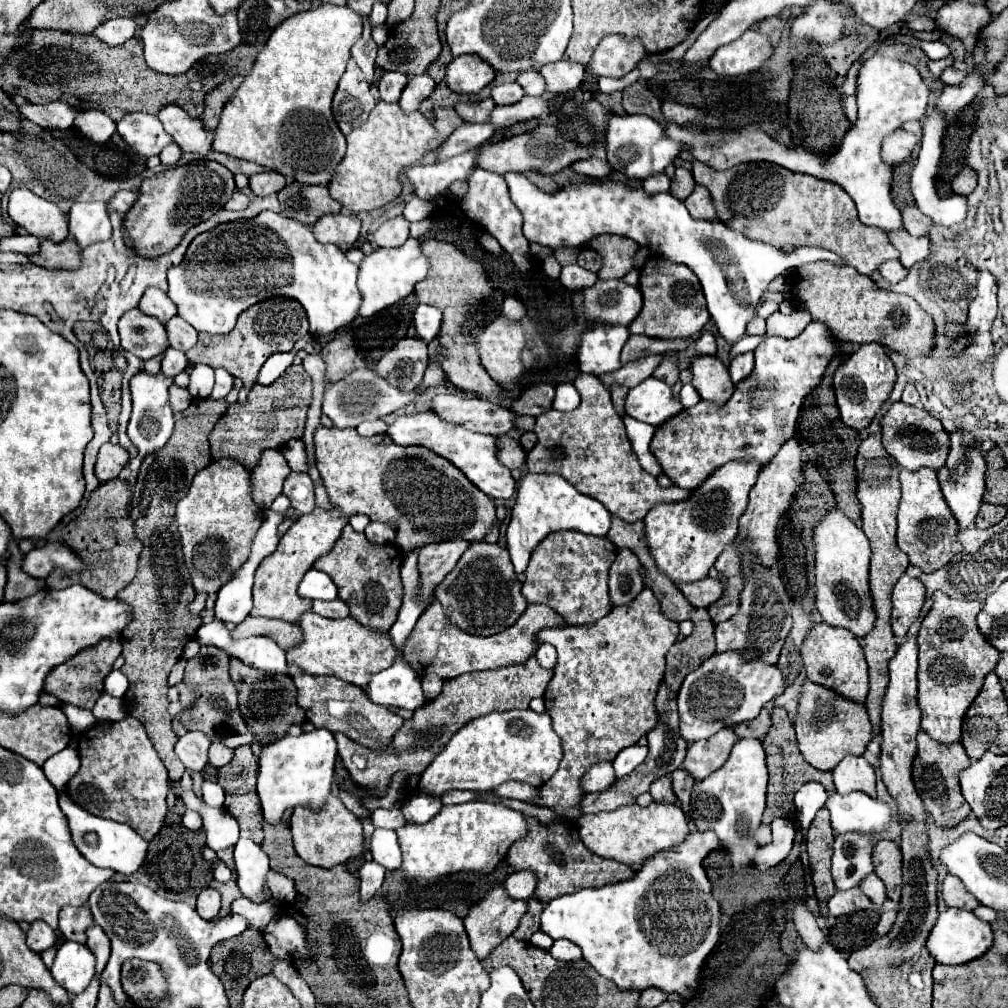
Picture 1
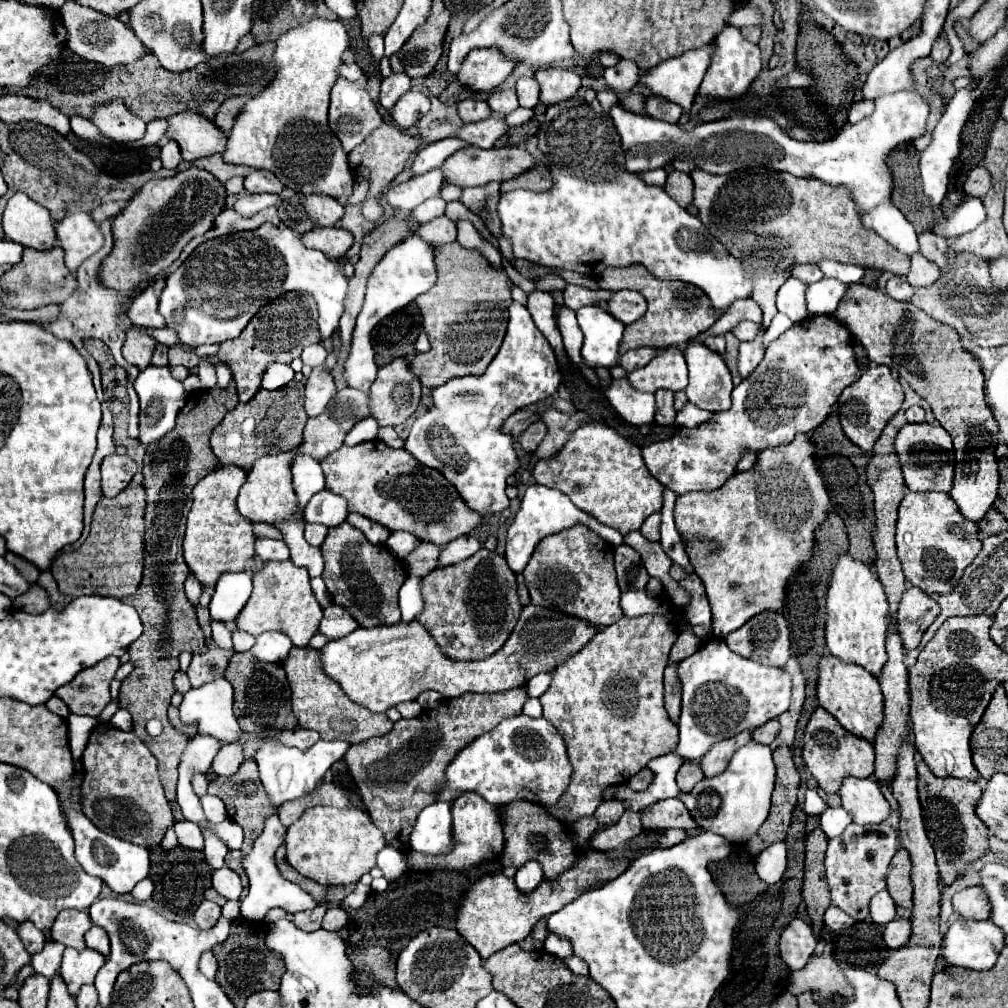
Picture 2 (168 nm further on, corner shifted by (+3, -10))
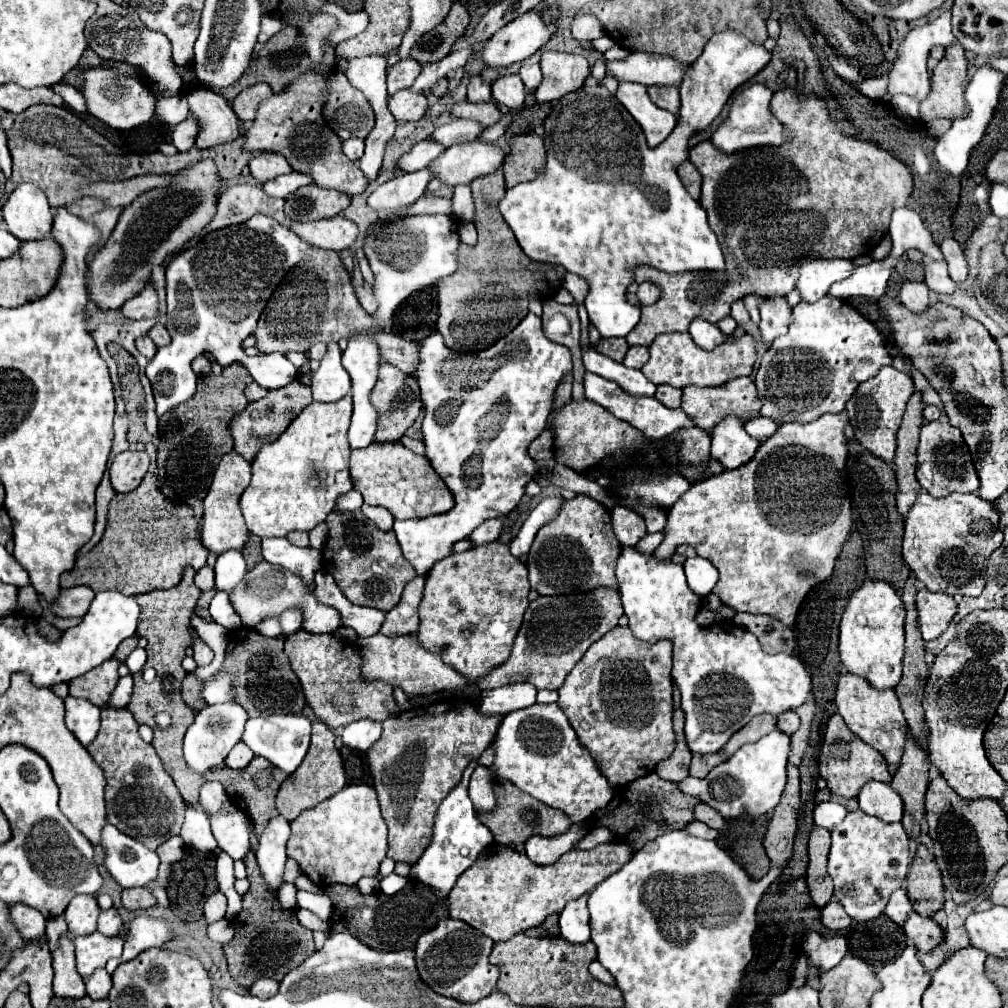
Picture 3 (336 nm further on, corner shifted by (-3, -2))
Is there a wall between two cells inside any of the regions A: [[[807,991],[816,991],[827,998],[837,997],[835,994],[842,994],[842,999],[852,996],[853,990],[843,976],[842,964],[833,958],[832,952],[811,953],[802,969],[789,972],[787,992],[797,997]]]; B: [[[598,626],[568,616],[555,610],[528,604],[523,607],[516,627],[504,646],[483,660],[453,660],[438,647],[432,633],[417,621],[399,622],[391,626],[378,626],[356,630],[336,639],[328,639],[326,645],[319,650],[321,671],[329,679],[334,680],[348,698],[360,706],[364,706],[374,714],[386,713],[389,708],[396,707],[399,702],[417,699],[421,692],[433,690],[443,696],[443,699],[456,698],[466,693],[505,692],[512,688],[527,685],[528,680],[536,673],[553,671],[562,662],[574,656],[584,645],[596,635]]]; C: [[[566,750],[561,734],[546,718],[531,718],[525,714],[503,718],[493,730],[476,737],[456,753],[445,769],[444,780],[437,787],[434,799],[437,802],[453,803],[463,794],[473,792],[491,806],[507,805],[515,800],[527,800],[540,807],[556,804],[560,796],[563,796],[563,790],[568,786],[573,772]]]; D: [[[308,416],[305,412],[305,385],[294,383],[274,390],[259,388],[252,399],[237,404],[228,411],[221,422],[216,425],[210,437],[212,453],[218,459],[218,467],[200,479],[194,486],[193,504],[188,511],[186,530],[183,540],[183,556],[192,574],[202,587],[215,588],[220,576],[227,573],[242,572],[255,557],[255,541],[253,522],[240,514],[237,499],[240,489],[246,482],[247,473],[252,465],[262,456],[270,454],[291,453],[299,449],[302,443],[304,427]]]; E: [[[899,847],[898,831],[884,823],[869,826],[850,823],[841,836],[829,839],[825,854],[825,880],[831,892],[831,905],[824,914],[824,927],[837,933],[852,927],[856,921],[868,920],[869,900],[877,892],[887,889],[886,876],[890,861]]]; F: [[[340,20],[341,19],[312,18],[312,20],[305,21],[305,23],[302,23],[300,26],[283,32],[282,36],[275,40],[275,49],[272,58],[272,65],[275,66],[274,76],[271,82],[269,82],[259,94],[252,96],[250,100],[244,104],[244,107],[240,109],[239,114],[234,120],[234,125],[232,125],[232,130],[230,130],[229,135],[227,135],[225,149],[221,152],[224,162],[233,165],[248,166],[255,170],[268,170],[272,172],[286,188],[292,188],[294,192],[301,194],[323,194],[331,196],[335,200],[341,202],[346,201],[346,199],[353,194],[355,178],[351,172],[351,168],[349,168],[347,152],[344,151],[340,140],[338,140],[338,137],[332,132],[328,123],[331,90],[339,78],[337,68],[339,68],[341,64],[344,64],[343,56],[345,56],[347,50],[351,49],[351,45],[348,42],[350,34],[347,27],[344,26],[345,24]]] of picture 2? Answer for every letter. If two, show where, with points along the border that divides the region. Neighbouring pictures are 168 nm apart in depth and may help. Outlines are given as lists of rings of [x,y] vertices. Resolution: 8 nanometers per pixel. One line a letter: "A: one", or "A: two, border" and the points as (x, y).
A: one
B: one
C: one
D: two, border (219, 465), (231, 463), (237, 465), (246, 473)
E: two, border (831, 905), (841, 907), (857, 920)
F: one

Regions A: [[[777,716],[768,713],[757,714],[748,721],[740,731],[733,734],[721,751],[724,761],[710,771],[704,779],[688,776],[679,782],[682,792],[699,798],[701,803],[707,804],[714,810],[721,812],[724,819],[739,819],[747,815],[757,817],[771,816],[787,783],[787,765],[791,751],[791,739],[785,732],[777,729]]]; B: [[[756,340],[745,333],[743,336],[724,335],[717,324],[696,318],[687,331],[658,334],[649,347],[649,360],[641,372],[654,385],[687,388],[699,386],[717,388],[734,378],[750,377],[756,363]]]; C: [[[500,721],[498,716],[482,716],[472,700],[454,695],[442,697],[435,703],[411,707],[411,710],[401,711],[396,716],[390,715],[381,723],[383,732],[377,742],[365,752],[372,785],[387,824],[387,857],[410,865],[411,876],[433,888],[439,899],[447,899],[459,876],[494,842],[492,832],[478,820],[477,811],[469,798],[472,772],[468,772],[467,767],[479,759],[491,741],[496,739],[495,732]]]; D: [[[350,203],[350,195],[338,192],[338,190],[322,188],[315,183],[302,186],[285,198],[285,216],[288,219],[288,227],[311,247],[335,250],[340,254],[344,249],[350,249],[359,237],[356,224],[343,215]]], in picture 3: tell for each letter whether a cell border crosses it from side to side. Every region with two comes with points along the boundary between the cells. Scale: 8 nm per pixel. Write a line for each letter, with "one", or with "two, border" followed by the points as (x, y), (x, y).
A: two, border (776, 729), (769, 731), (756, 741), (745, 743), (725, 759)
B: two, border (687, 330), (691, 339), (704, 349), (712, 349), (726, 336)
C: two, border (466, 768), (461, 775), (460, 781), (439, 803), (433, 820), (430, 843), (411, 866)
D: two, border (342, 213), (312, 221), (291, 220), (288, 222)

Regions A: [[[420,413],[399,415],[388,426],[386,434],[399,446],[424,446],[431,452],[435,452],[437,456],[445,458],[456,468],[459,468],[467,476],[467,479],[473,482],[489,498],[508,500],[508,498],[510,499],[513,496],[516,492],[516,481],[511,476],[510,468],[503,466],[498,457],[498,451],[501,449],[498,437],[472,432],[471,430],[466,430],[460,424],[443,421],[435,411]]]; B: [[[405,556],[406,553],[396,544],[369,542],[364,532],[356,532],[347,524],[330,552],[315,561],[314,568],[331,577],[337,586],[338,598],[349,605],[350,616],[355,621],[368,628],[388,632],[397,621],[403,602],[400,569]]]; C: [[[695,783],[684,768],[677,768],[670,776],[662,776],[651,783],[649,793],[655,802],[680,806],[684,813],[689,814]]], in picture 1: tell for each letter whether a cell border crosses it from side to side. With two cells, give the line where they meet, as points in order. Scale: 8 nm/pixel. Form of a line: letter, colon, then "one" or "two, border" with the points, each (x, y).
A: one
B: one
C: two, border (670, 776), (671, 789), (680, 805)

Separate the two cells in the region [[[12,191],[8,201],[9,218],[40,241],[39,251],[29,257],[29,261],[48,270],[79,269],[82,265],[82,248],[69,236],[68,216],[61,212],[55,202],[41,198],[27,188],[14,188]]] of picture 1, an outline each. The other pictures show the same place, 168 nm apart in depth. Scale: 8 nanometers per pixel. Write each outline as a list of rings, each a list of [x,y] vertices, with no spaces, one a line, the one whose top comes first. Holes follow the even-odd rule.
[[[14,188],[9,196],[9,218],[21,228],[39,238],[63,242],[70,235],[68,216],[55,202],[41,198],[27,188]]]
[[[70,236],[59,243],[45,239],[29,261],[48,270],[77,270],[82,265],[82,248]]]

